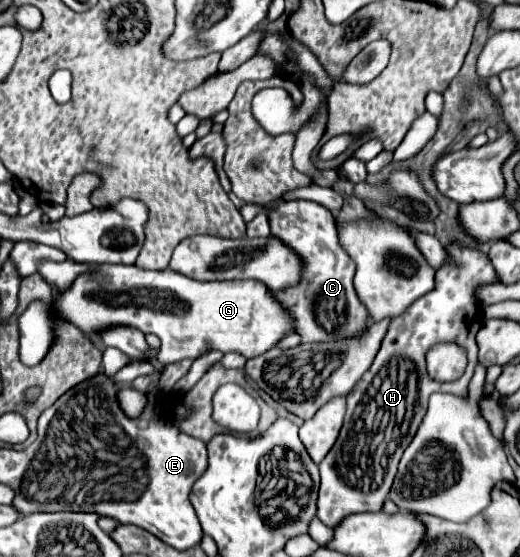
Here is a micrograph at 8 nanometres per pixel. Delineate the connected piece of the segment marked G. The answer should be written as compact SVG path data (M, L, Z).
M99 265L93 271L81 273L69 289L57 291L49 303L31 301L19 315L19 359L23 361L23 365L33 367L43 361L43 357L55 343L57 319L75 325L87 339L93 339L101 331L119 325L137 327L141 333L153 333L161 339L157 361L163 365L181 359L197 359L207 349L219 349L223 353L233 351L241 353L245 359L251 359L275 347L283 335L291 333L293 325L287 311L273 299L273 293L269 289L263 289L263 285L259 285L259 281L191 281L189 277L183 277L181 273L175 273L171 269L147 271L139 269L137 265Z

